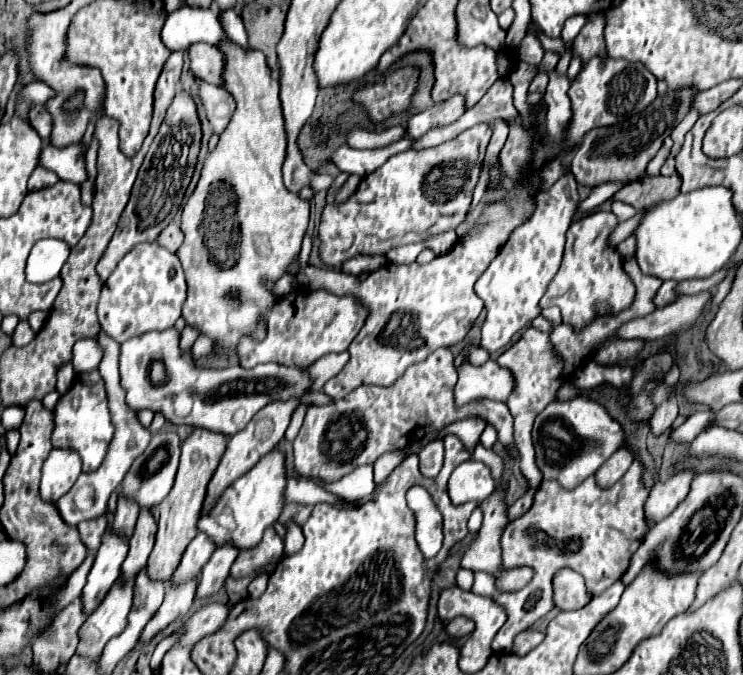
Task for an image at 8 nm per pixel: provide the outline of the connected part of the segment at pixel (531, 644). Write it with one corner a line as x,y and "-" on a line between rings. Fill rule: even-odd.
532,629
524,630
515,637
512,652
523,656
523,654
527,654
529,650
533,650
537,644
541,644
543,638
545,638
543,632

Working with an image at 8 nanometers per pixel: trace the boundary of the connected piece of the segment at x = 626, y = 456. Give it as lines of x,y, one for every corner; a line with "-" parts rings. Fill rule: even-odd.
627,448
617,450
597,472
595,472
595,480
601,488
609,488
613,486
633,464
633,454

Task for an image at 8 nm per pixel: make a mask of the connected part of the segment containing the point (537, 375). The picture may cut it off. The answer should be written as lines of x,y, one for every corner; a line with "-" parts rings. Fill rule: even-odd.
529,326
523,336
511,346
507,348
497,362
505,368
509,368
513,372
513,376
517,378
517,388
513,390
513,396
509,396
507,406
515,418
515,436
517,436
517,446
521,452
521,472
529,482
529,488
537,488
541,484
541,472
535,466
535,450
531,444
531,428
533,422
537,418
537,414
555,400
555,394
559,390
559,386
563,384
563,380
559,380
561,368
557,368
557,360
553,360
553,352
549,352
549,336
539,332
537,328

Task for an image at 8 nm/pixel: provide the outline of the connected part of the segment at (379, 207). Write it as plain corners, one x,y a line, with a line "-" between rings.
477,124
465,132
461,132
457,138
447,140
435,148
425,148
425,150
405,150
395,156
391,156
381,168
375,172
363,176
355,192
343,202
331,202
325,206
321,224
319,224
319,256
321,260
337,268
345,260
353,256
383,256
389,250
403,246
403,244
413,244
413,242
425,242
435,234
455,230
467,216
471,198
473,198
473,188
479,180
479,172
483,166
485,150
491,140
491,126
489,124

